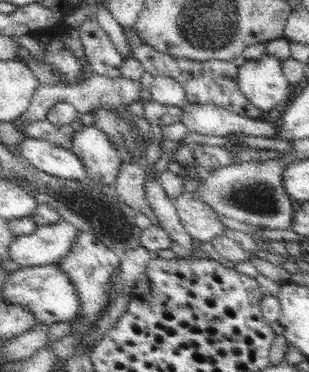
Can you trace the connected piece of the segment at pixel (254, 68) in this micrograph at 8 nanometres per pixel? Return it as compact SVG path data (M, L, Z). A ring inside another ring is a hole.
M265 53L258 60L239 66L239 87L246 98L262 111L272 110L290 96L290 83L283 73L282 61Z

